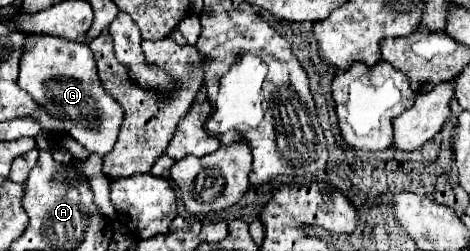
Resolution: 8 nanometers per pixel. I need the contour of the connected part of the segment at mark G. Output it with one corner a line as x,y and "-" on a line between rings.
34,35
34,39
28,37
26,51
20,61
18,87
28,91
36,103
48,107
54,115
62,115
66,133
82,143
90,153
104,157
114,149
124,111
102,87
88,43
56,39
50,35

